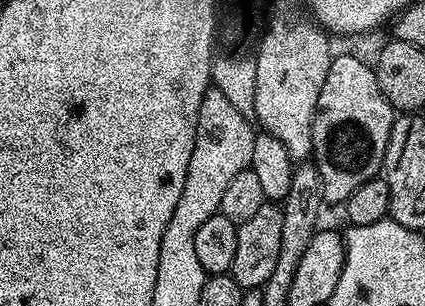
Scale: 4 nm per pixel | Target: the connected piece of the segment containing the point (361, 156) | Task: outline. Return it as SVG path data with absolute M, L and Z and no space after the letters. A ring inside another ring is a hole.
M335 55L328 66L328 78L324 78L324 90L320 90L318 109L314 115L314 121L312 122L312 146L314 147L312 162L320 170L322 195L327 201L329 201L329 203L331 200L332 203L341 205L349 196L356 194L356 190L360 190L360 186L364 186L364 182L375 179L375 177L383 171L382 163L386 157L386 151L388 150L388 138L390 137L390 131L392 130L395 119L396 110L384 98L384 94L380 90L378 79L376 78L373 67L371 67L369 63L366 65L365 62L358 56Z

